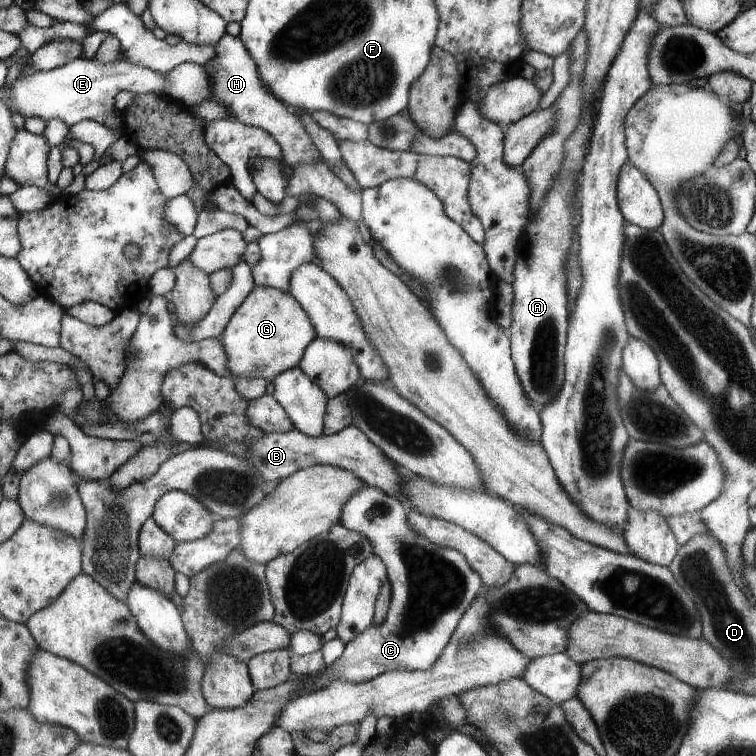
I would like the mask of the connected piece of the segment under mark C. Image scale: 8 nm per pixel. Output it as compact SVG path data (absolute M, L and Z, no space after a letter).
M362 484L362 488L342 508L338 524L350 532L362 534L372 544L374 555L385 562L388 578L392 582L392 605L389 607L386 621L368 626L364 632L356 634L350 642L345 644L346 648L340 658L329 665L325 664L317 672L294 675L302 682L300 692L304 694L328 688L332 682L344 681L352 684L368 682L389 671L429 670L441 657L442 650L449 645L454 630L457 629L458 622L461 621L466 610L473 605L478 594L485 588L482 576L470 566L462 552L438 546L428 536L418 534L412 528L409 512L402 506L402 502L396 496L390 496L376 486Z

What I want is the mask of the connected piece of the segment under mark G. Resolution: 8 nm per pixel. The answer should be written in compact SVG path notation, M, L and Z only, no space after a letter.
M255 286L220 334L226 366L234 380L260 377L273 380L278 374L300 366L305 351L316 339L312 320L301 304L289 292L268 286Z

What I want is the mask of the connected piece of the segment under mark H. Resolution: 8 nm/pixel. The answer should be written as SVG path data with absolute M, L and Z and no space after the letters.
M226 34L216 45L216 58L212 62L211 67L206 67L210 74L210 82L212 82L212 99L224 106L228 106L228 112L233 120L238 120L242 124L248 126L256 126L266 130L280 148L282 148L282 156L284 163L296 168L300 162L324 163L320 162L323 158L316 146L310 140L310 134L306 132L302 120L298 118L298 114L290 108L286 108L284 103L277 100L270 92L264 90L260 78L258 78L258 66L250 57L248 48L244 46L244 42L240 41L239 36L230 36Z

